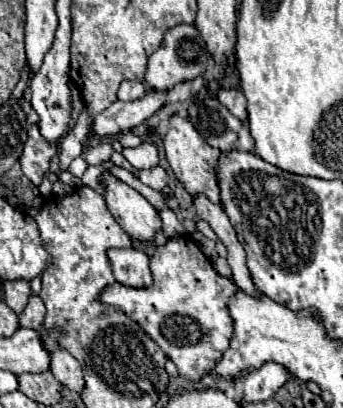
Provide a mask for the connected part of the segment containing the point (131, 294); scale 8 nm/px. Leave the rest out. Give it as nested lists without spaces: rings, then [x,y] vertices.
[[[175,237],[165,245],[155,247],[151,255],[153,285],[135,289],[121,283],[111,283],[99,293],[99,301],[115,305],[127,313],[161,349],[175,361],[179,373],[191,381],[205,377],[215,361],[229,347],[233,335],[233,319],[227,313],[227,299],[235,293],[235,283],[215,273],[211,261],[191,239]]]

